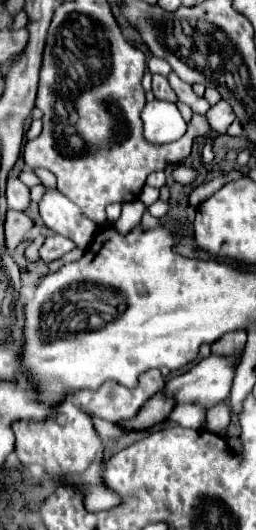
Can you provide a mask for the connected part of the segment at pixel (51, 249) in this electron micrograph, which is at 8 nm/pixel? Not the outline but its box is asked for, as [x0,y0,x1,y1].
[40,235,76,263]

